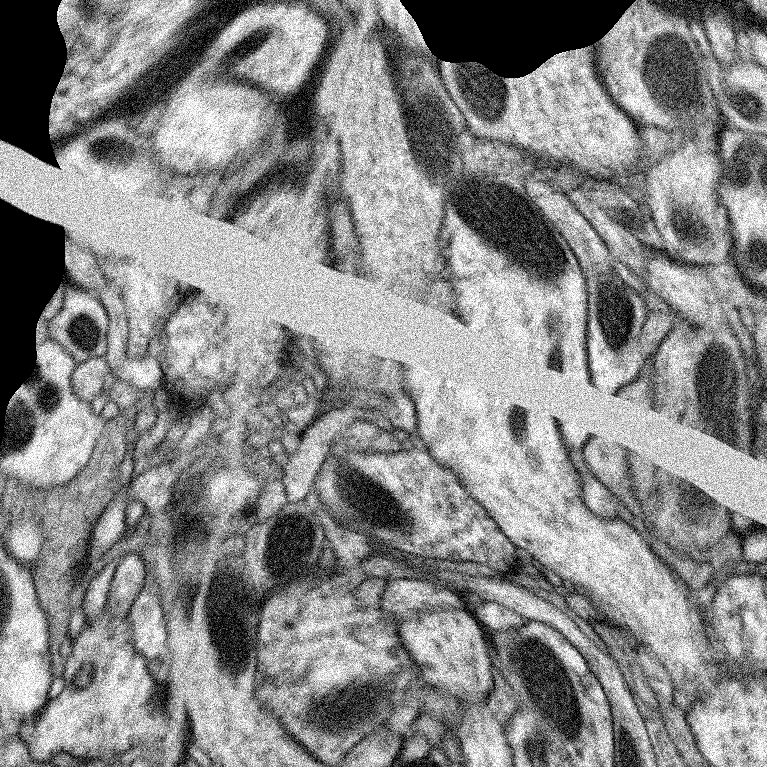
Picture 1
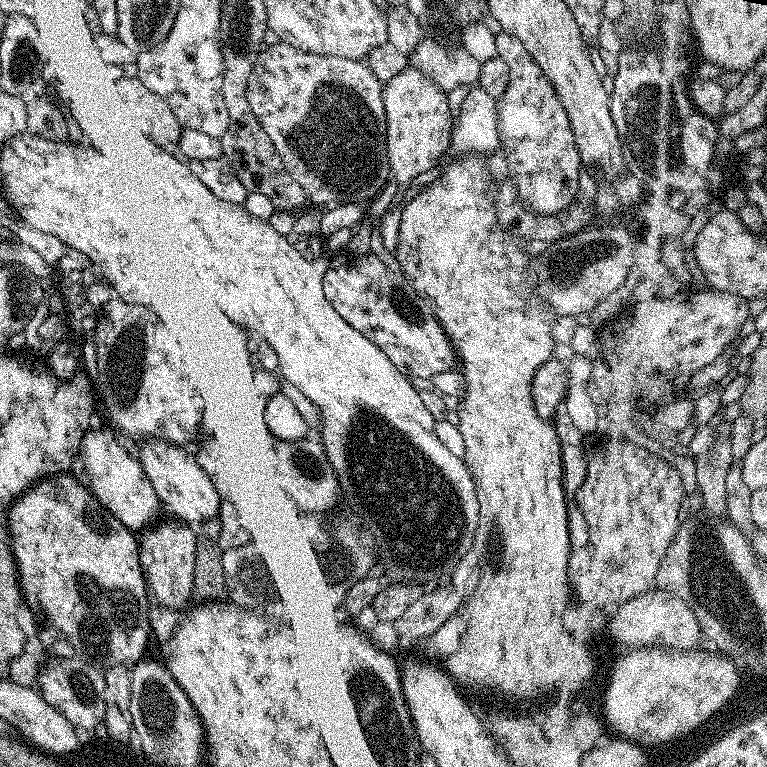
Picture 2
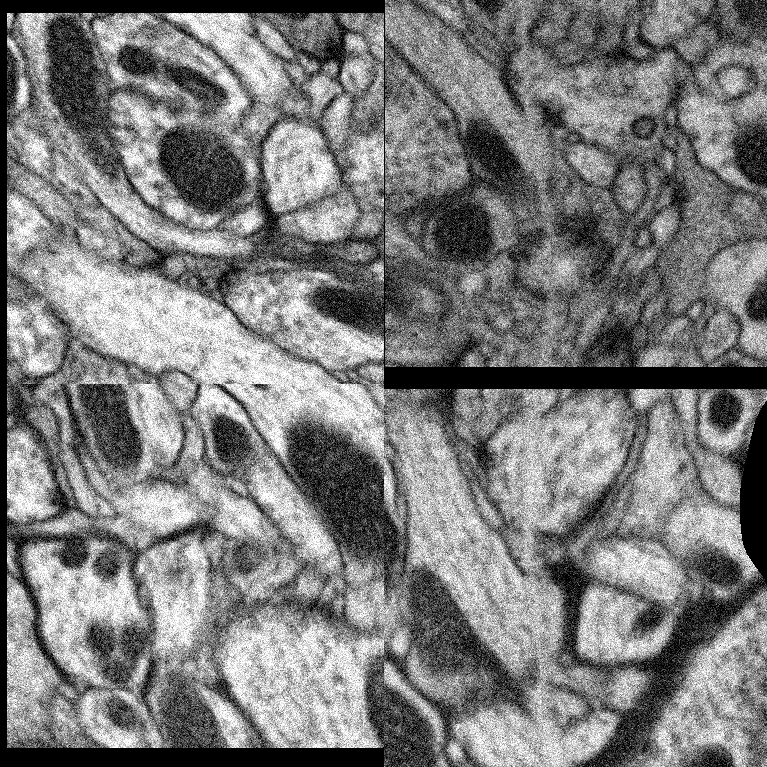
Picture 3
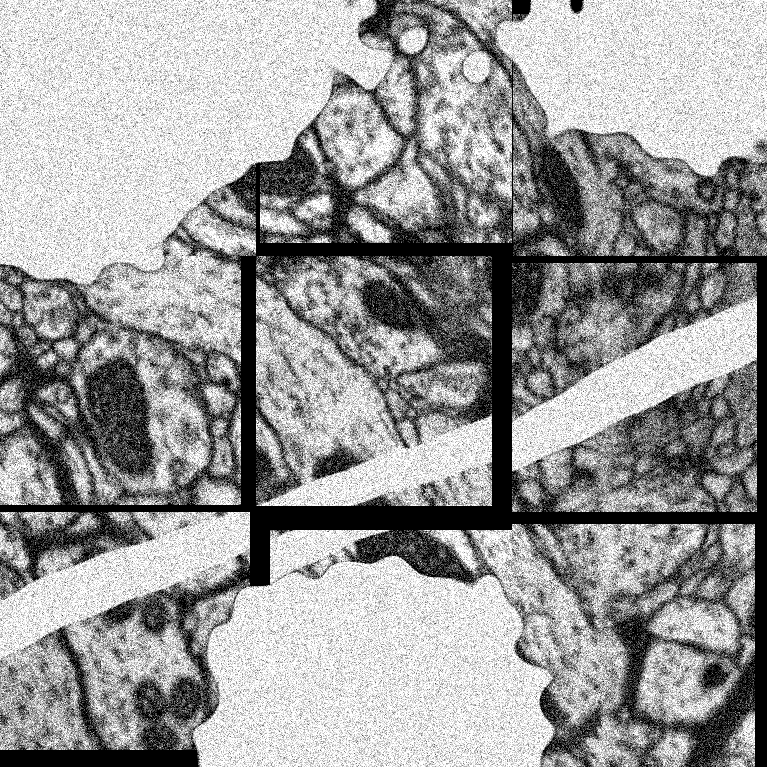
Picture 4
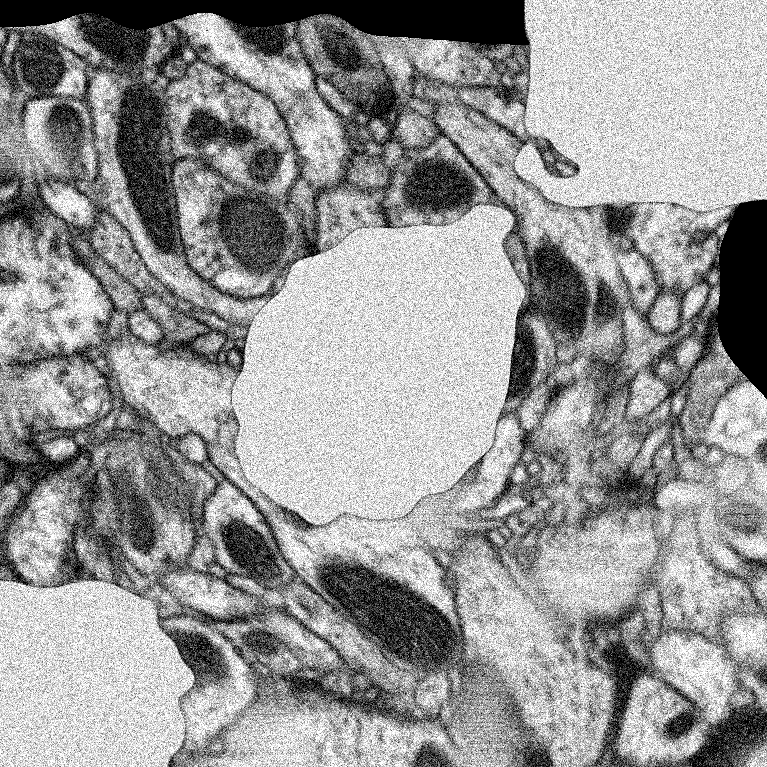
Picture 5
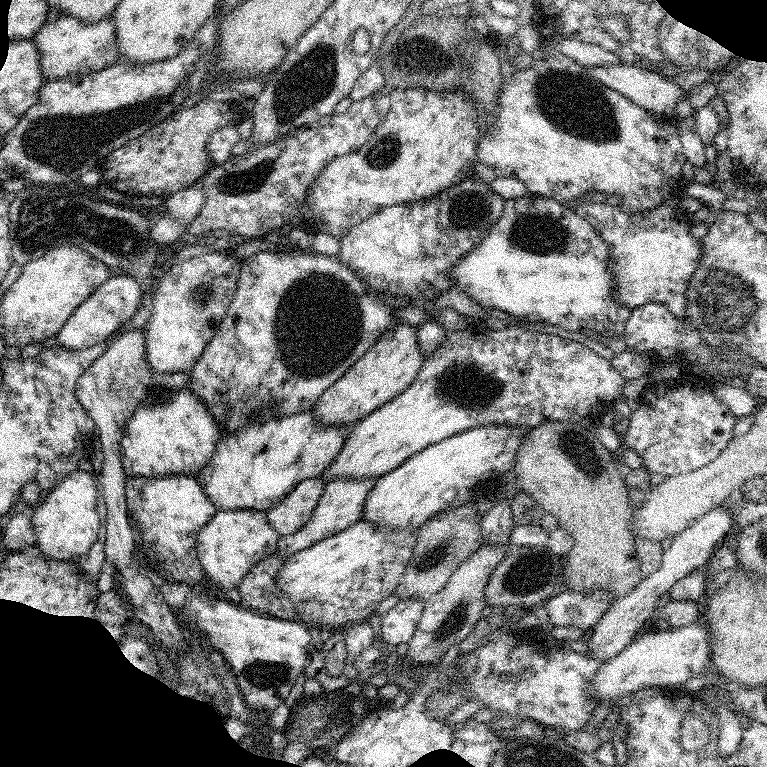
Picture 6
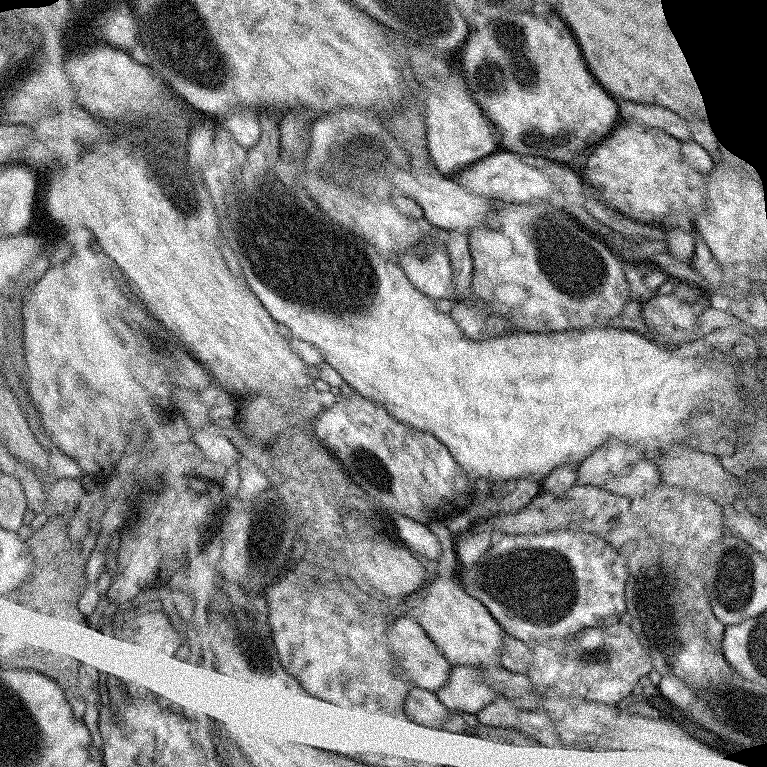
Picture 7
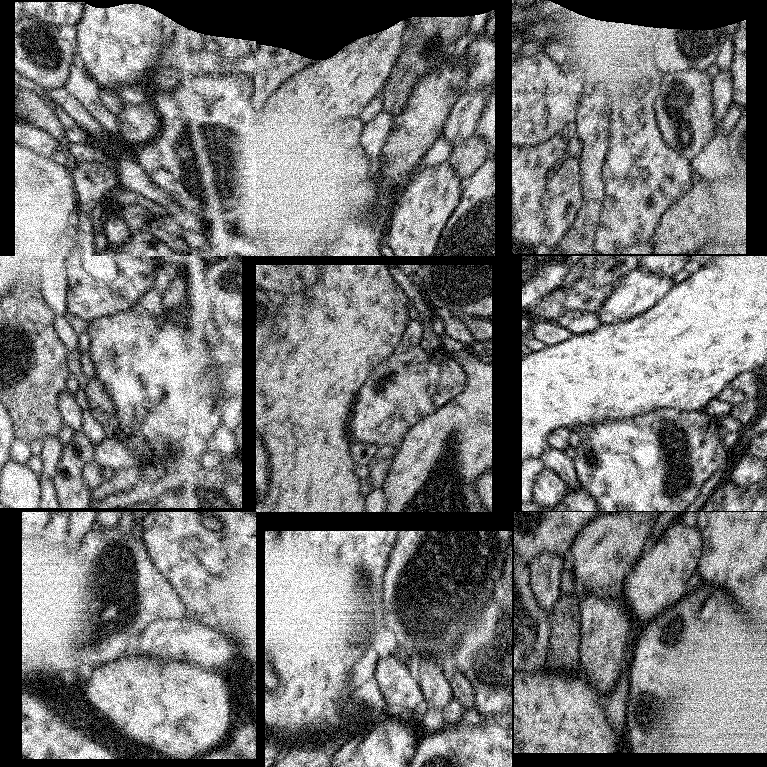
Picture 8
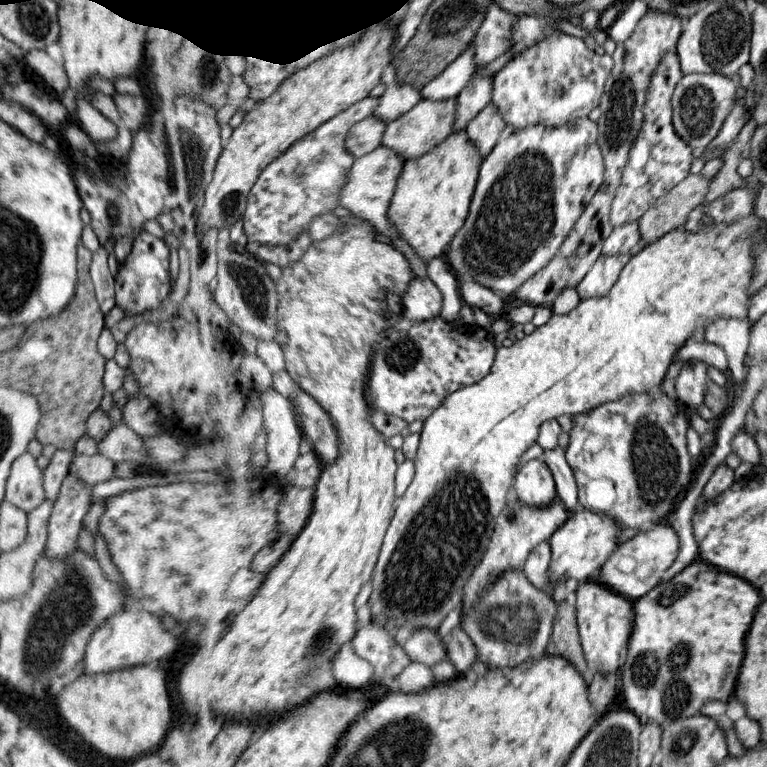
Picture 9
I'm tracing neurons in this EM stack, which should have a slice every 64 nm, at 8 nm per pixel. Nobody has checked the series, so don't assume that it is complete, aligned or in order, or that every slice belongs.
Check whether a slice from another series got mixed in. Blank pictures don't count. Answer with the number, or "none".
6

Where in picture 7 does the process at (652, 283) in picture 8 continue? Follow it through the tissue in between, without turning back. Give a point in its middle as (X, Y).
(607, 461)

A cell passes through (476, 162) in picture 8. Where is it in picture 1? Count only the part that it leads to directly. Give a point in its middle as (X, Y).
(502, 702)

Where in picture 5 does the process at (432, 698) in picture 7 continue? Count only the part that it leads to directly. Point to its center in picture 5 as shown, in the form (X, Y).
(413, 130)

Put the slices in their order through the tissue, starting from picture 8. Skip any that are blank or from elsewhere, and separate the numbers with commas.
8, 2, 9, 7, 4, 3, 1, 5

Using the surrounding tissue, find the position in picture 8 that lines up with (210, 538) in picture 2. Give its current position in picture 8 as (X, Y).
(565, 608)

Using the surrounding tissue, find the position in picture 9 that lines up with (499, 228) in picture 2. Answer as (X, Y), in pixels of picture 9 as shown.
(295, 254)

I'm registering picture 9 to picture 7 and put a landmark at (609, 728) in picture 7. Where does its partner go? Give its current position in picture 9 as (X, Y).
(553, 11)

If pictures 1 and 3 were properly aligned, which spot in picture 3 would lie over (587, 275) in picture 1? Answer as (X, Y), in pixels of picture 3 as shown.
(271, 460)

